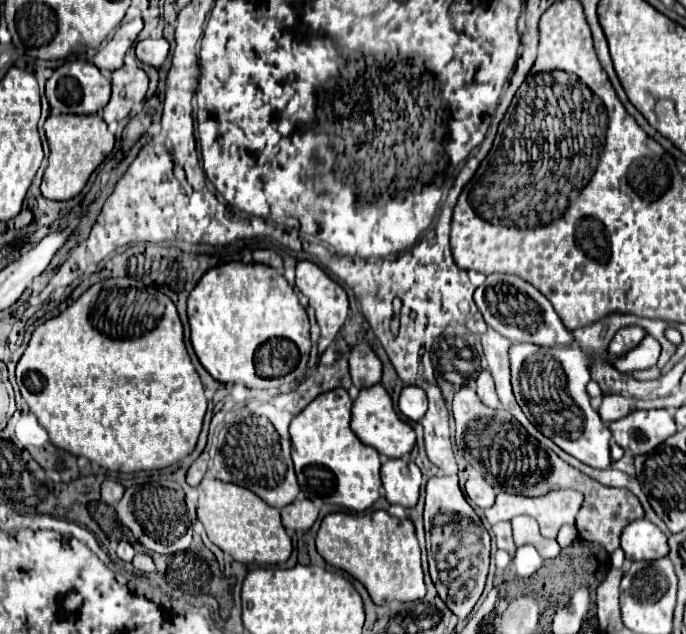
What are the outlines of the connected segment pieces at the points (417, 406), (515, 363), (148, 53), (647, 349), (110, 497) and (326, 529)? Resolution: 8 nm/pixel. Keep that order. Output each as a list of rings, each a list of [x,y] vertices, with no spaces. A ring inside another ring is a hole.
[[[406,385],[400,393],[398,407],[400,407],[402,415],[406,415],[412,421],[418,421],[428,409],[428,399],[426,399],[424,389],[420,389],[416,385]]]
[[[518,343],[510,347],[510,363],[514,395],[530,423],[578,461],[594,469],[610,467],[612,459],[608,441],[612,433],[604,427],[600,415],[590,407],[586,393],[590,371],[586,367],[584,353],[576,347],[540,347],[534,343]]]
[[[164,37],[162,39],[144,39],[144,41],[138,41],[136,43],[136,57],[142,63],[152,65],[152,67],[158,69],[166,61],[166,57],[168,57],[168,49],[170,49],[170,45],[168,45],[168,41]],[[158,51],[160,51],[162,63],[158,63]]]
[[[646,335],[644,341],[632,349],[632,353],[626,353],[624,357],[614,359],[614,363],[624,363],[624,371],[632,373],[636,369],[648,369],[656,365],[658,357],[660,357],[660,343],[650,335]]]
[[[108,477],[108,479],[102,483],[102,501],[104,501],[104,503],[116,505],[116,503],[122,499],[122,493],[124,493],[124,487],[122,487],[116,479]]]
[[[386,511],[370,513],[330,513],[322,519],[316,549],[328,565],[344,569],[358,579],[376,605],[392,601],[416,601],[426,595],[424,573],[420,565],[420,547],[410,519],[398,519]]]

